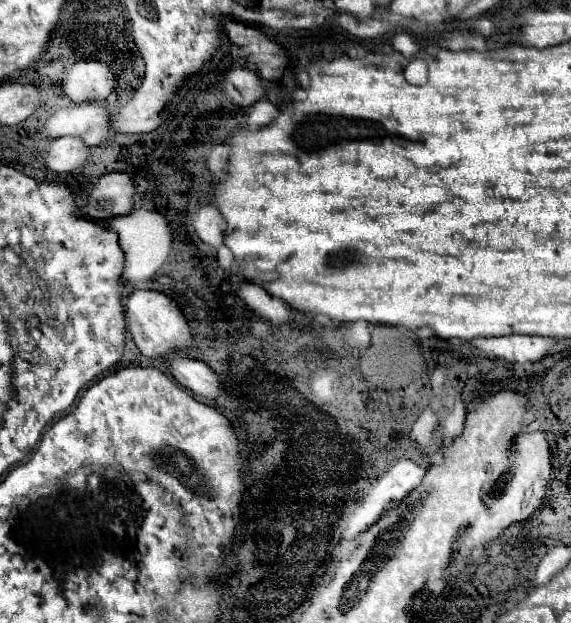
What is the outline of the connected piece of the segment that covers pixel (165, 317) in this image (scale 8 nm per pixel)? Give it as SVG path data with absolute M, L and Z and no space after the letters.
M134 291L124 305L124 315L126 315L126 323L130 325L130 335L134 339L134 343L138 345L138 349L142 351L142 355L148 357L164 357L166 353L174 351L174 349L182 349L190 345L190 329L188 323L184 319L184 315L180 313L178 305L168 299L164 293L158 291Z

